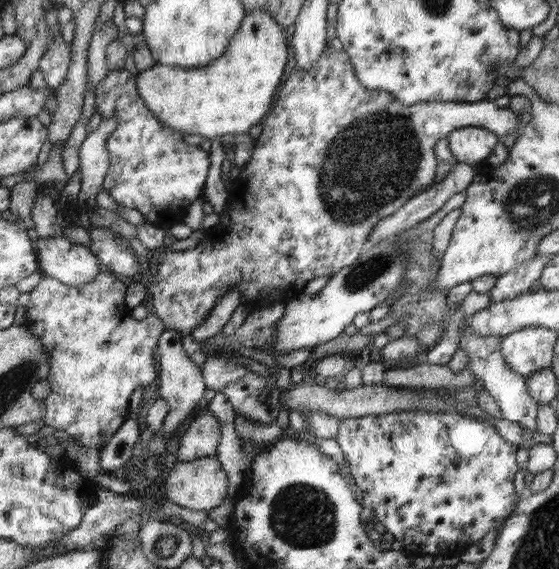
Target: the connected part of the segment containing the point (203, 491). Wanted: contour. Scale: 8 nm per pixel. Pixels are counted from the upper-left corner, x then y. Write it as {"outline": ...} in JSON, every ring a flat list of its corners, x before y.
{"outline":[[216,457,199,458,190,462,172,462,163,476,165,494,168,500,186,509,208,511,222,505,228,495,226,471]]}

